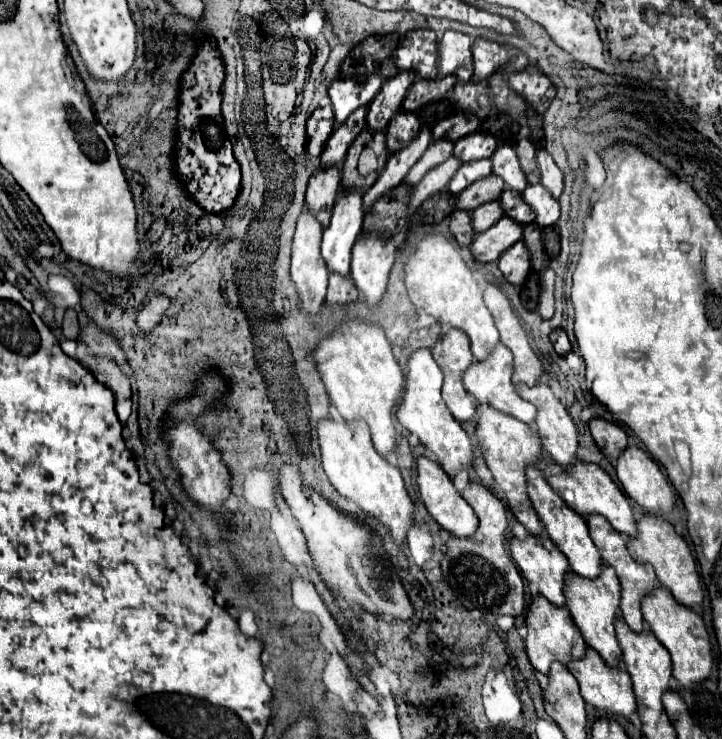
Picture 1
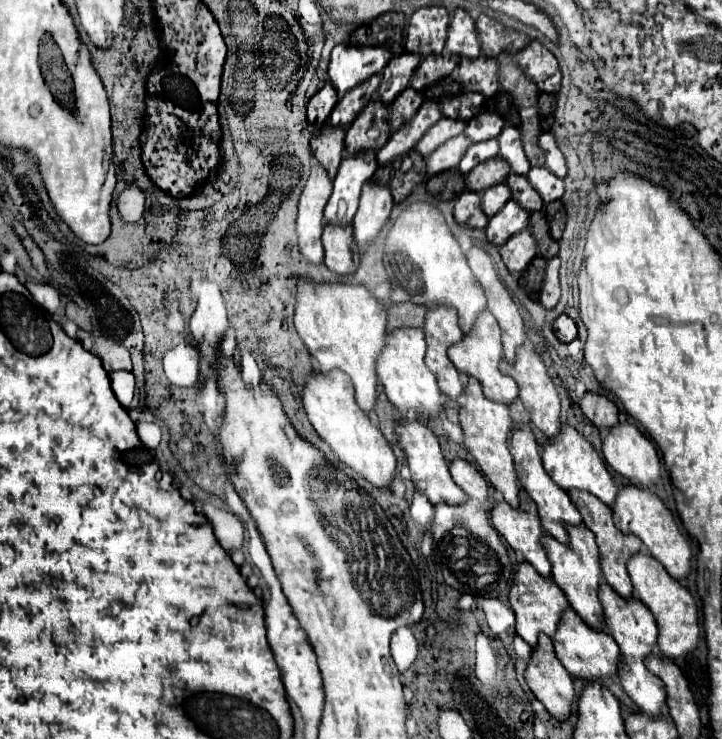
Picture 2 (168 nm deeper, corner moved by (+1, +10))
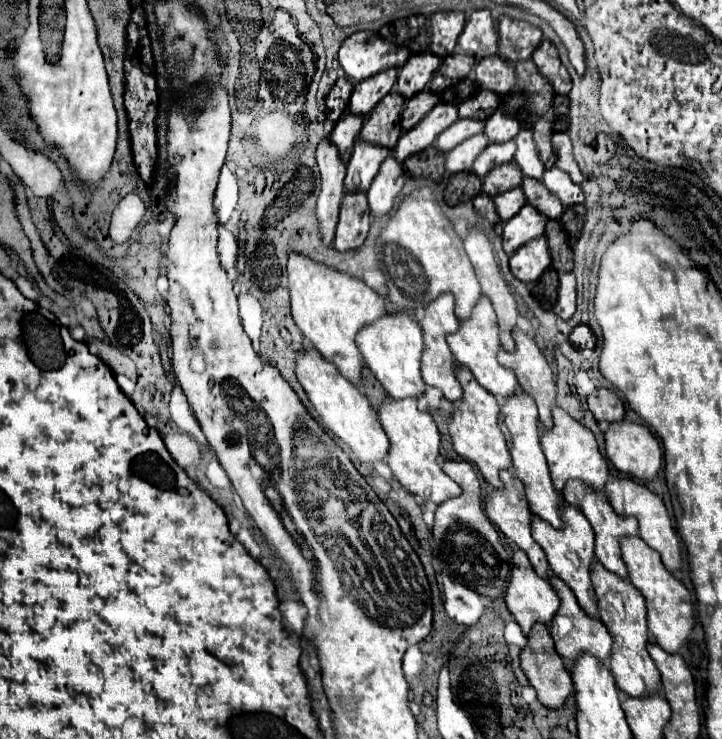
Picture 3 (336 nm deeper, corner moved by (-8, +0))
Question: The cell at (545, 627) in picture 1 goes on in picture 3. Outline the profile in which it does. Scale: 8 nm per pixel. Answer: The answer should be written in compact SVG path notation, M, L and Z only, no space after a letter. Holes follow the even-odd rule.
M515 550L513 554L513 570L511 570L511 580L509 580L509 586L507 586L507 592L505 592L505 602L507 602L507 608L509 612L515 616L517 624L521 626L523 634L529 636L531 628L541 622L545 624L547 628L551 628L551 622L553 622L553 616L557 614L559 610L559 596L553 588L553 584L541 576L535 574L529 558L521 552L521 550Z

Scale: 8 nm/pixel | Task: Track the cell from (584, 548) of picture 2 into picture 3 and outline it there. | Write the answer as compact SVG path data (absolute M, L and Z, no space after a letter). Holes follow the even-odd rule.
M567 504L567 512L563 512L563 528L555 530L549 524L543 524L543 520L537 520L537 516L535 516L533 538L547 554L547 560L551 564L551 572L555 576L559 576L573 590L579 606L589 616L597 616L599 608L597 608L597 598L595 598L595 590L591 584L591 566L595 562L595 534L593 534L591 524L587 522L587 518L583 514L579 514L577 508L571 508Z

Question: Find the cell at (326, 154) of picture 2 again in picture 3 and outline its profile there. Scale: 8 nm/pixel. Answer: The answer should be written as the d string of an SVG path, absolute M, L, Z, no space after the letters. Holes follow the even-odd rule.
M343 114L341 120L335 124L331 136L329 136L329 140L337 146L339 156L341 156L341 160L345 164L351 158L351 152L353 152L353 146L357 142L361 126L363 126L363 120L359 120L359 116L347 116L347 114Z

